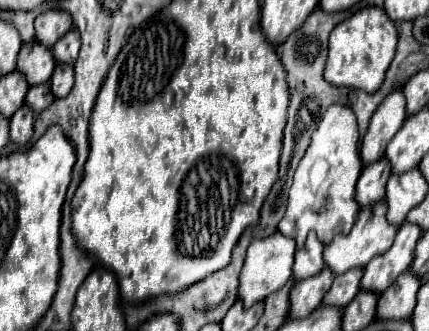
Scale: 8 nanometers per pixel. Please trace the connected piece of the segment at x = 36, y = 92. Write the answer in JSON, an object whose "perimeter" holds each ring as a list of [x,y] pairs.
{"perimeter":[[[48,83],[34,85],[34,87],[30,87],[28,93],[26,93],[26,105],[30,105],[30,109],[34,109],[36,115],[42,113],[52,101],[54,101],[54,95],[52,95]]]}

